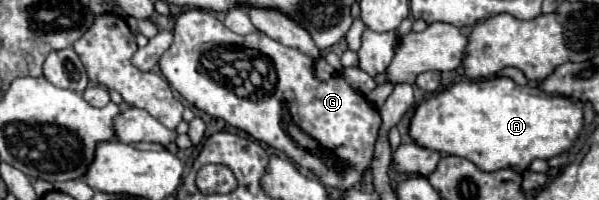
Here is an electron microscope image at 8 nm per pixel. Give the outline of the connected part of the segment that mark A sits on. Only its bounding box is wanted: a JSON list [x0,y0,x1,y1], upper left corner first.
[409,76,583,172]

